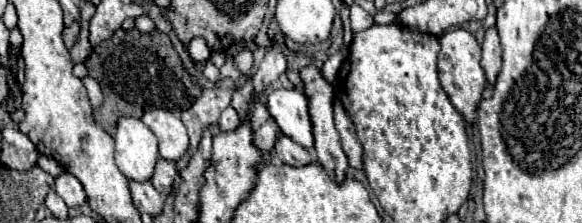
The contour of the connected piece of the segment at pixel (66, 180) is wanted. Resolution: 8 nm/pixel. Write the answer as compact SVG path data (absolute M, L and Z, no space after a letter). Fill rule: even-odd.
M64 171L62 175L56 177L54 189L66 201L68 207L80 207L86 201L86 193L82 189L82 183L68 171Z

